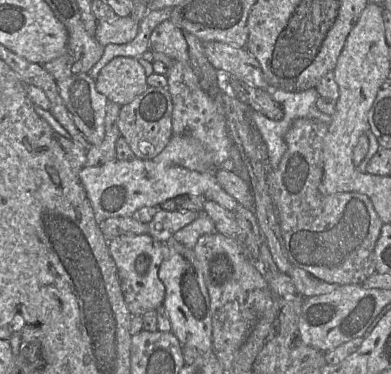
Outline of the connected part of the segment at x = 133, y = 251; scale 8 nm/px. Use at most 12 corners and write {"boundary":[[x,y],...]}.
{"boundary":[[149,234],[108,241],[132,315],[163,305],[166,244]]}

